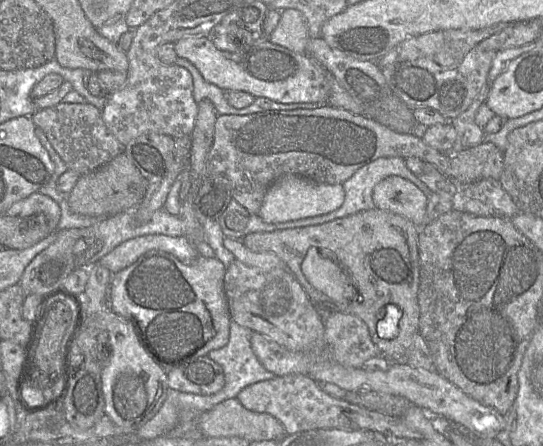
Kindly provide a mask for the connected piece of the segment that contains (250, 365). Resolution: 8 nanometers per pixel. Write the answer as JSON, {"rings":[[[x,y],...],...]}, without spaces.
{"rings":[[[232,321],[228,343],[208,353],[208,357],[223,369],[225,384],[212,395],[198,395],[206,402],[221,403],[236,398],[238,393],[252,384],[270,380],[275,374],[267,371],[259,362],[251,348],[252,331]]]}

